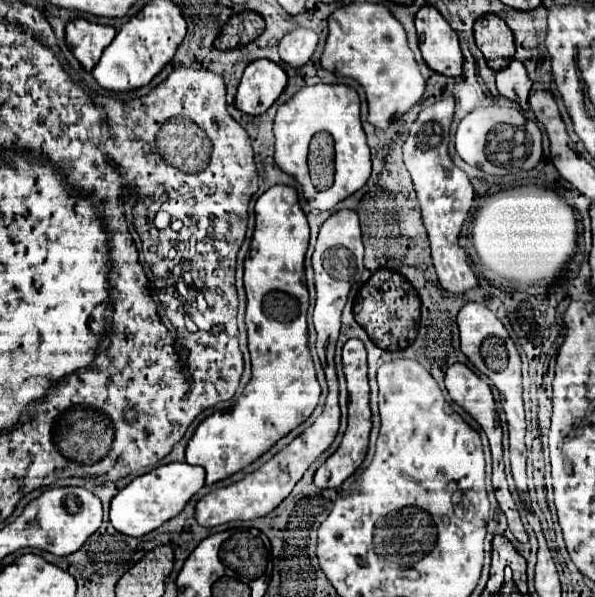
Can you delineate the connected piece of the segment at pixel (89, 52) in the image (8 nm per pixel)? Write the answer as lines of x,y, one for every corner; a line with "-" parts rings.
83,18
71,20
65,28
67,46
87,72
93,70
93,66
99,62
103,50
111,44
113,38
115,38
113,26
93,24

